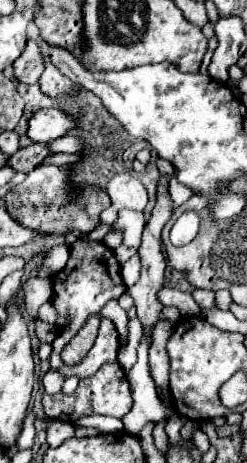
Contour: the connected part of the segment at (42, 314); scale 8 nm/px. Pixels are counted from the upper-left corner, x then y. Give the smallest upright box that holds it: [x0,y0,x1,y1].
[38,301,57,325]

